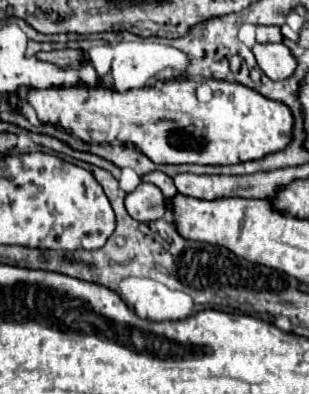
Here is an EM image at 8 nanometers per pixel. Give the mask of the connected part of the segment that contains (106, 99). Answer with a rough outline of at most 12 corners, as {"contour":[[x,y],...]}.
{"contour":[[206,80],[16,96],[42,124],[134,144],[156,164],[240,164],[286,148],[292,112]]}

